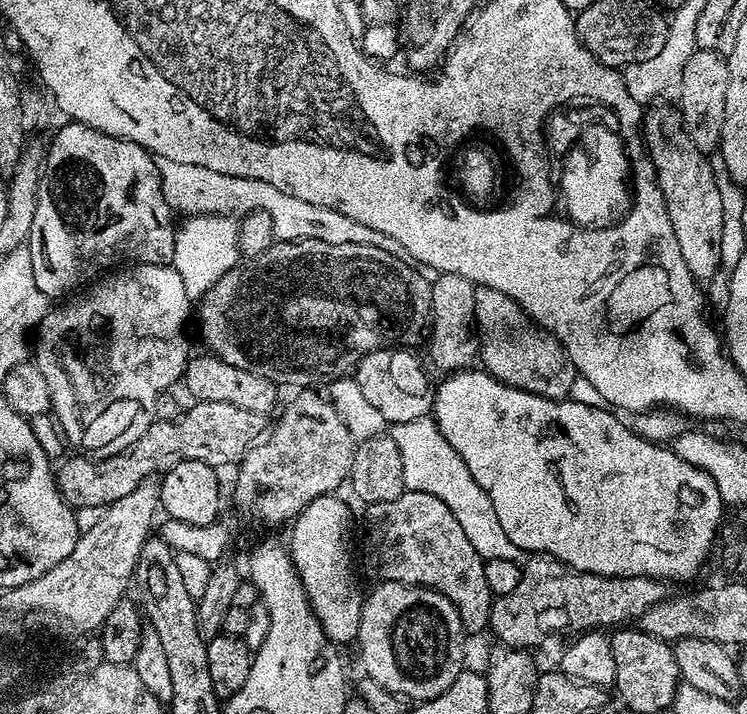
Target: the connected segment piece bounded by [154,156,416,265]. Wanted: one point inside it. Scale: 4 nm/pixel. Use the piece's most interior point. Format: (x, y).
(194, 190)

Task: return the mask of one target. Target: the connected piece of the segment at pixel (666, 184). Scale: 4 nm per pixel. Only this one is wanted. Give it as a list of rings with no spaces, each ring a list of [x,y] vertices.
[[[657,103],[643,113],[644,144],[648,147],[648,156],[652,159],[651,171],[662,190],[666,214],[670,214],[670,226],[674,226],[674,238],[678,238],[678,250],[682,250],[686,270],[690,270],[697,282],[711,282],[714,274],[722,268],[719,256],[722,203],[718,174],[712,170],[712,164],[708,161],[711,159],[694,146],[681,109],[676,106],[671,108],[668,104],[671,103]]]

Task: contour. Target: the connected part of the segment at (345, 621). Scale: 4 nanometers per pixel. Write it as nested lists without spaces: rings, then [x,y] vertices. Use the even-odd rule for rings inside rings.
[[[320,496],[302,509],[291,525],[290,555],[322,630],[333,644],[345,646],[360,635],[364,596],[352,569],[352,512],[338,497]]]

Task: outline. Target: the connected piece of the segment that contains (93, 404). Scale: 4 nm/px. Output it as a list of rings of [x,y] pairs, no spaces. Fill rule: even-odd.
[[[132,264],[131,266],[124,266],[119,270],[112,270],[101,275],[95,283],[88,287],[77,291],[75,295],[68,298],[73,298],[73,300],[65,299],[60,302],[65,302],[65,304],[60,304],[57,308],[56,305],[49,307],[48,312],[41,319],[39,327],[34,332],[34,363],[38,366],[38,370],[42,370],[42,378],[46,378],[46,387],[50,390],[50,398],[52,399],[52,412],[58,421],[63,439],[71,447],[73,444],[76,447],[73,449],[77,453],[94,460],[101,460],[126,450],[134,442],[138,442],[138,438],[142,438],[142,434],[146,434],[146,430],[151,426],[154,419],[156,393],[171,389],[173,387],[171,384],[175,380],[177,383],[183,377],[184,368],[188,364],[190,355],[188,336],[184,333],[184,327],[187,326],[188,320],[190,324],[190,297],[186,294],[186,282],[182,282],[182,274],[178,274],[178,270],[168,264]]]

